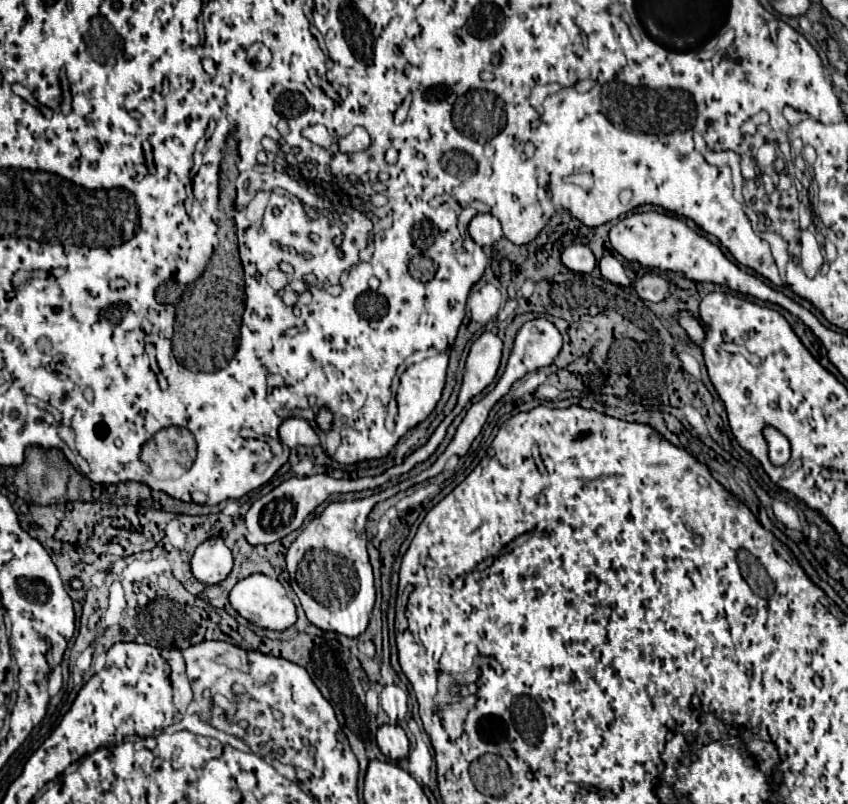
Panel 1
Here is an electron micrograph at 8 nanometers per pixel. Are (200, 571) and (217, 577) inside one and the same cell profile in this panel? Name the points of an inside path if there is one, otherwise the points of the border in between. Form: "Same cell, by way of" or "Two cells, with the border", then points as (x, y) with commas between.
Same cell, by way of (210, 570)

